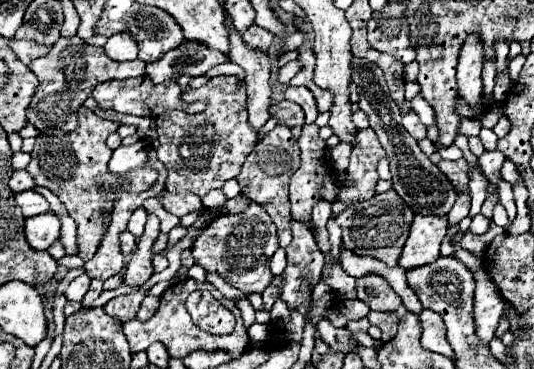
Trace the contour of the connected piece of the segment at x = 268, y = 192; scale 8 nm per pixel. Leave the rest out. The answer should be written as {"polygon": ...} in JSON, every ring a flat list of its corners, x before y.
{"polygon":[[277,124,261,142,255,144,253,152,245,158,243,168,237,176,237,182,241,186,241,194,251,198,253,202,261,204,267,214,271,216,273,224,277,226,279,234,279,246,287,248,291,242,291,214,289,214,289,180,293,172,301,166,299,158,299,146,293,138,291,130,287,126]]}

